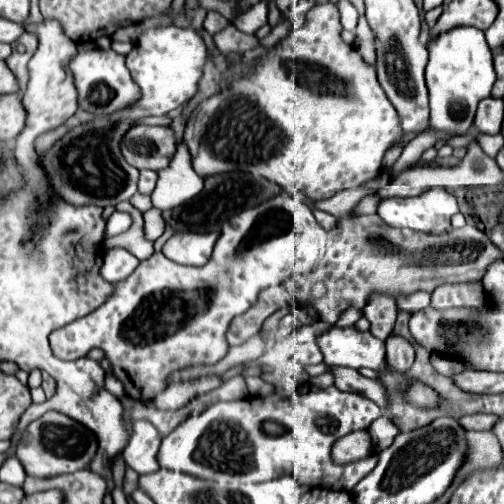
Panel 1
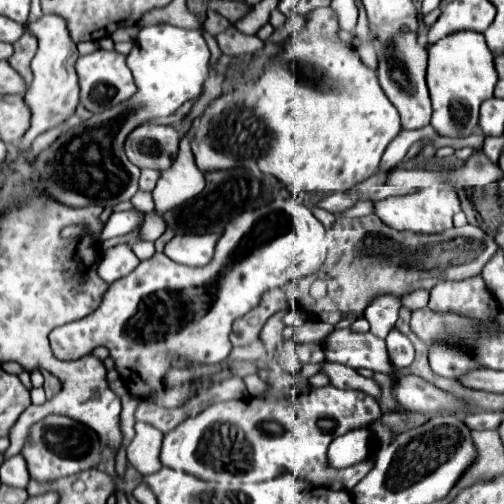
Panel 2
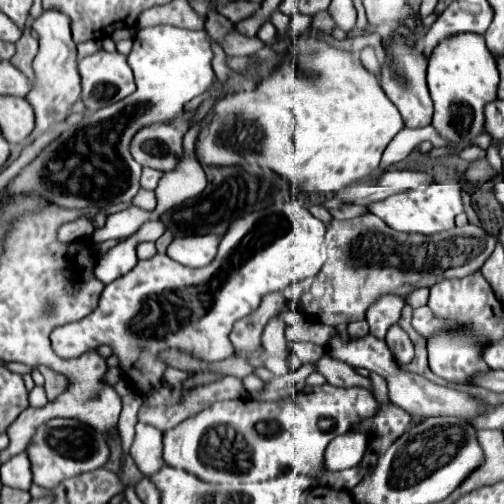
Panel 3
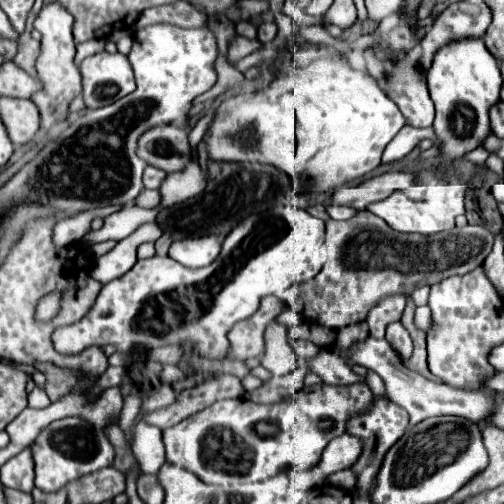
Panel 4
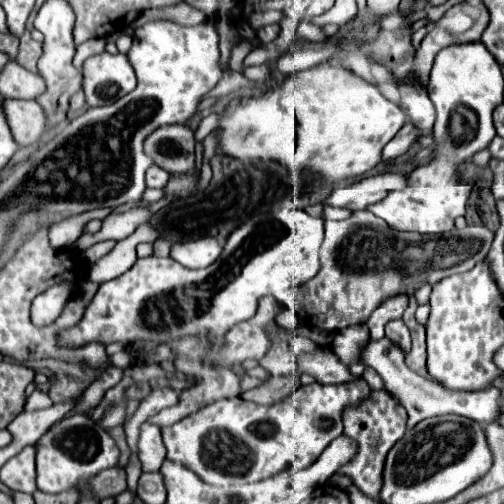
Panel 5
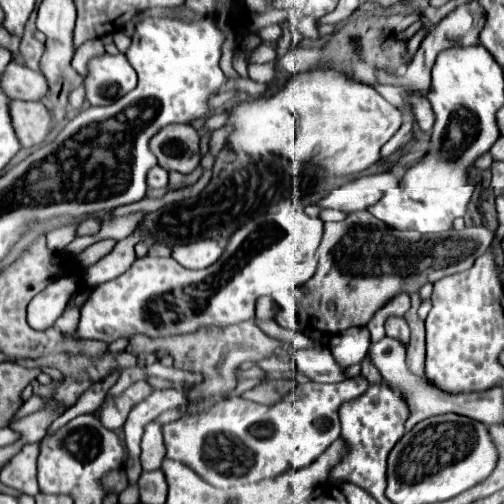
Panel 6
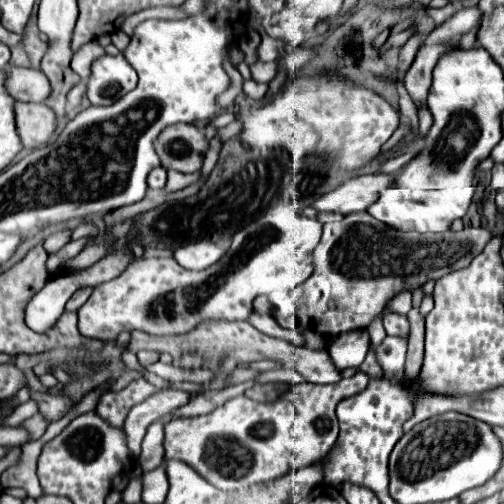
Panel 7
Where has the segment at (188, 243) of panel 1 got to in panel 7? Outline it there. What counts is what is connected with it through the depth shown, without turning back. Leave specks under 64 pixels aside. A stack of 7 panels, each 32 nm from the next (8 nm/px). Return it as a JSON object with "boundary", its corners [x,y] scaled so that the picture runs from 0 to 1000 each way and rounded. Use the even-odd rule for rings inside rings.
{"boundary":[[[413,476],[373,484],[345,500],[349,520],[369,536],[409,536],[421,524],[429,524],[440,508],[444,508],[444,496]]]}

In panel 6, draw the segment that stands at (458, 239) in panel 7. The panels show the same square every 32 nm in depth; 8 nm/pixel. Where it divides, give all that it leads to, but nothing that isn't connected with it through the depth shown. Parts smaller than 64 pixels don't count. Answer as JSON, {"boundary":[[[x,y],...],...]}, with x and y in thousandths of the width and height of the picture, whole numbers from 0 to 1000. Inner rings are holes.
{"boundary":[[[730,417],[698,421],[679,440],[647,440],[643,444],[643,468],[631,488],[627,512],[631,512],[631,536],[627,544],[595,567],[595,591],[591,591],[591,643],[599,655],[631,655],[639,663],[671,663],[690,651],[718,651],[726,647],[738,627],[786,583],[794,579],[825,579],[845,560],[865,560],[889,544],[905,544],[917,536],[929,536],[937,520],[964,500],[964,492],[976,480],[976,460],[960,448],[948,452],[921,452],[913,460],[889,456],[873,468],[841,468],[833,460],[790,460],[782,452],[770,452],[762,440],[746,437]]]}

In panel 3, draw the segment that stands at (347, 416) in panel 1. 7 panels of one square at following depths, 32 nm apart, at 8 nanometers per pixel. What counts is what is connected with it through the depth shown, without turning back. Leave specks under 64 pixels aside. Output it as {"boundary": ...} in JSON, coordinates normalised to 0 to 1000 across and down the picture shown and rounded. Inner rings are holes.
{"boundary":[[[655,762],[623,766],[615,778],[595,778],[560,798],[425,798],[325,857],[325,917],[421,960],[520,956],[552,944],[560,929],[579,929],[583,937],[627,937],[639,960],[694,976],[722,937],[706,929],[635,937],[635,917],[659,869],[690,857],[706,833],[738,825],[746,810],[750,802],[734,774],[714,766],[667,770]]]}

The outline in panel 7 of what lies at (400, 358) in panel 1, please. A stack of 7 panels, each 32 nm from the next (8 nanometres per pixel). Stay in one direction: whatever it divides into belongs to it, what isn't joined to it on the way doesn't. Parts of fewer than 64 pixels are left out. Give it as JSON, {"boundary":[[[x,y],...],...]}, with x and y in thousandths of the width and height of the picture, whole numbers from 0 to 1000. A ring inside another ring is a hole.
{"boundary":[[[762,619],[758,643],[762,643],[770,667],[806,667],[810,663],[810,631],[802,623]]]}

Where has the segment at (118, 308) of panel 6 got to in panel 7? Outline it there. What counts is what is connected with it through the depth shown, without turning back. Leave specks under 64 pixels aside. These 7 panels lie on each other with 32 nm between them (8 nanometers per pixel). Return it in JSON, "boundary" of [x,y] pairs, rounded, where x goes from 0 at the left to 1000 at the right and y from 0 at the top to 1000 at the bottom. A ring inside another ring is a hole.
{"boundary":[[[575,381],[563,393],[548,393],[536,413],[500,444],[464,464],[456,496],[429,520],[429,528],[397,540],[365,536],[345,512],[278,512],[258,524],[238,548],[214,556],[187,571],[175,599],[155,615],[155,655],[163,667],[222,675],[242,655],[286,655],[294,663],[369,663],[385,655],[397,635],[444,631],[444,635],[484,635],[500,619],[500,599],[516,583],[532,583],[544,571],[571,575],[599,563],[619,544],[619,492],[631,484],[639,444],[595,429],[595,413]]]}

